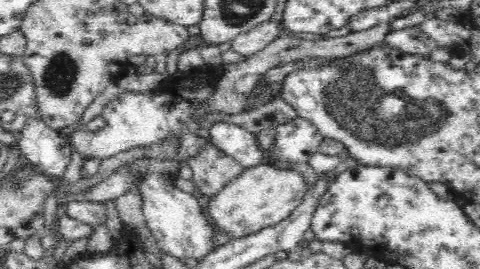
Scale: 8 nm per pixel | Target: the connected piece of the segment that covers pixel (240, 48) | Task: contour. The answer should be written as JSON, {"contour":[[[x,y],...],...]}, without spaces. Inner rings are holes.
{"contour":[[[276,20],[263,22],[262,25],[253,30],[238,34],[231,41],[231,49],[240,56],[240,58],[250,58],[261,48],[264,48],[279,37],[280,29],[276,26]]]}

